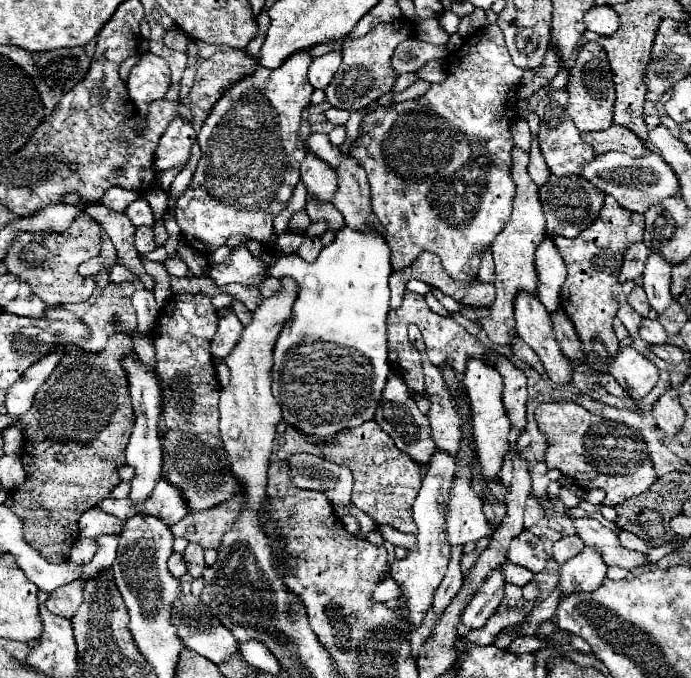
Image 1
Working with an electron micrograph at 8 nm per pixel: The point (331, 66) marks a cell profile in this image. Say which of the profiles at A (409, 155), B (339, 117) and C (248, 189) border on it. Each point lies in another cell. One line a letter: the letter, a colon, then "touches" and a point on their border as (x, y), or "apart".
A: apart
B: apart
C: touches (307, 76)

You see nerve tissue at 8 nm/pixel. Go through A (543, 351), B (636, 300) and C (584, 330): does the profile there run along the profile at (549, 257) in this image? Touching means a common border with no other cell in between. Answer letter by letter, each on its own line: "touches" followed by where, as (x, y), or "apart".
A: touches (542, 303)
B: apart
C: touches (565, 267)

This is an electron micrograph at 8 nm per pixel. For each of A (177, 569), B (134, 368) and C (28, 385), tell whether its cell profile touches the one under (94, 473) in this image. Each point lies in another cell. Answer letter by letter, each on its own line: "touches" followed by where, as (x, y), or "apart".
A: apart
B: touches (131, 403)
C: touches (42, 385)

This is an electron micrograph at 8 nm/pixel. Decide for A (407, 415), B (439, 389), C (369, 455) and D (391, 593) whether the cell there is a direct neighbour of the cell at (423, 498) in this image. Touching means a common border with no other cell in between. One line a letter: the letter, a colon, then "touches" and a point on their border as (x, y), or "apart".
A: touches (430, 457)
B: touches (446, 451)
C: touches (412, 505)
D: touches (397, 583)

